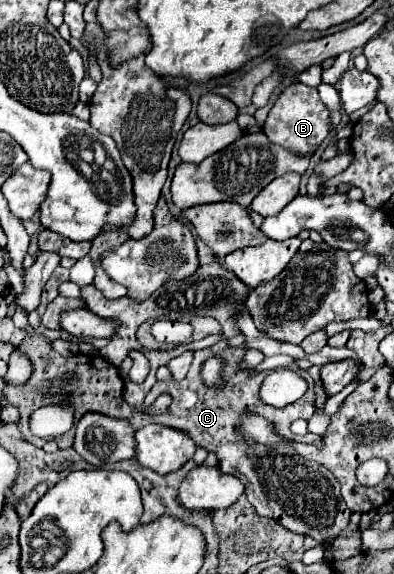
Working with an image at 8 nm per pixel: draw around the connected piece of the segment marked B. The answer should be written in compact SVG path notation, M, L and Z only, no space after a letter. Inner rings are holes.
M290 83L274 101L264 125L264 133L272 143L282 145L288 151L310 155L322 145L324 139L330 137L330 109L322 103L316 87L308 87L304 83Z

